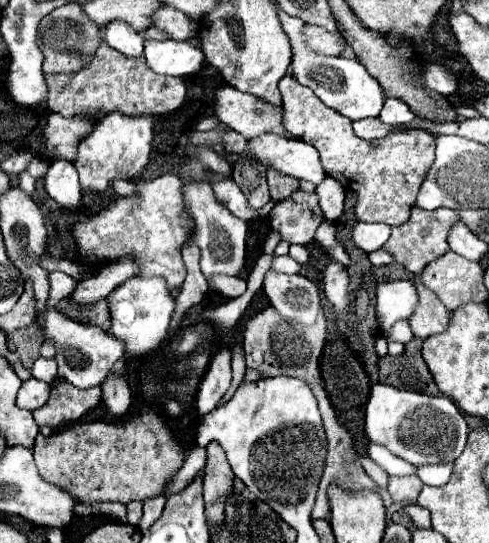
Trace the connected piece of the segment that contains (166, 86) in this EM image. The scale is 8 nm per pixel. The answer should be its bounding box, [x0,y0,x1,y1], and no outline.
[46,42,186,124]

